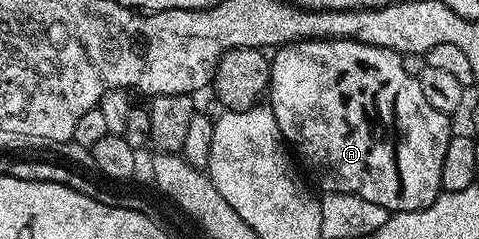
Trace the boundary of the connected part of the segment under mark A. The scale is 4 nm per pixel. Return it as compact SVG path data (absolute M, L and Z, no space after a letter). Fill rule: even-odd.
M301 39L299 43L289 43L277 50L275 54L271 56L270 59L270 95L272 91L272 100L270 100L270 106L274 117L278 121L278 129L280 130L281 136L289 148L294 152L296 150L295 158L305 163L306 166L312 170L312 175L321 183L325 188L325 192L331 193L337 191L338 193L350 193L351 195L357 195L358 197L366 197L366 201L374 201L374 205L382 205L382 209L386 209L389 213L399 213L402 211L421 211L426 209L430 204L432 204L437 197L442 194L442 188L440 182L442 181L442 157L446 157L446 145L451 141L454 128L451 127L449 116L444 115L438 109L434 109L434 105L430 105L430 101L426 101L426 97L422 97L422 89L418 82L417 76L412 75L410 72L404 68L405 60L402 58L400 52L391 51L385 47L375 47L374 45L366 45L365 43L360 43L356 39Z

